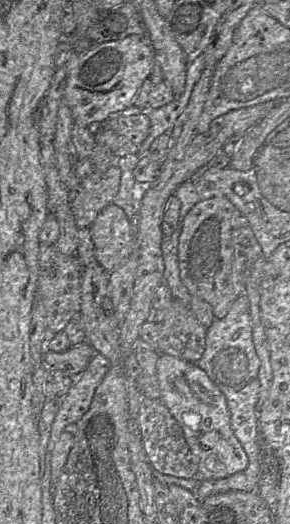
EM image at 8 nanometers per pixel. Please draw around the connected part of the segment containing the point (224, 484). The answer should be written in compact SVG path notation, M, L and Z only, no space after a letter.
M245 293L236 299L226 316L215 319L207 329L204 353L195 364L206 372L226 398L231 428L247 454L248 465L243 471L226 478L203 480L173 477L154 472L153 469L154 479L167 485L177 485L190 490L200 501L227 491L257 490L260 478L260 453L257 444L259 414L256 411L256 404L260 391L260 360L253 343L249 301Z

